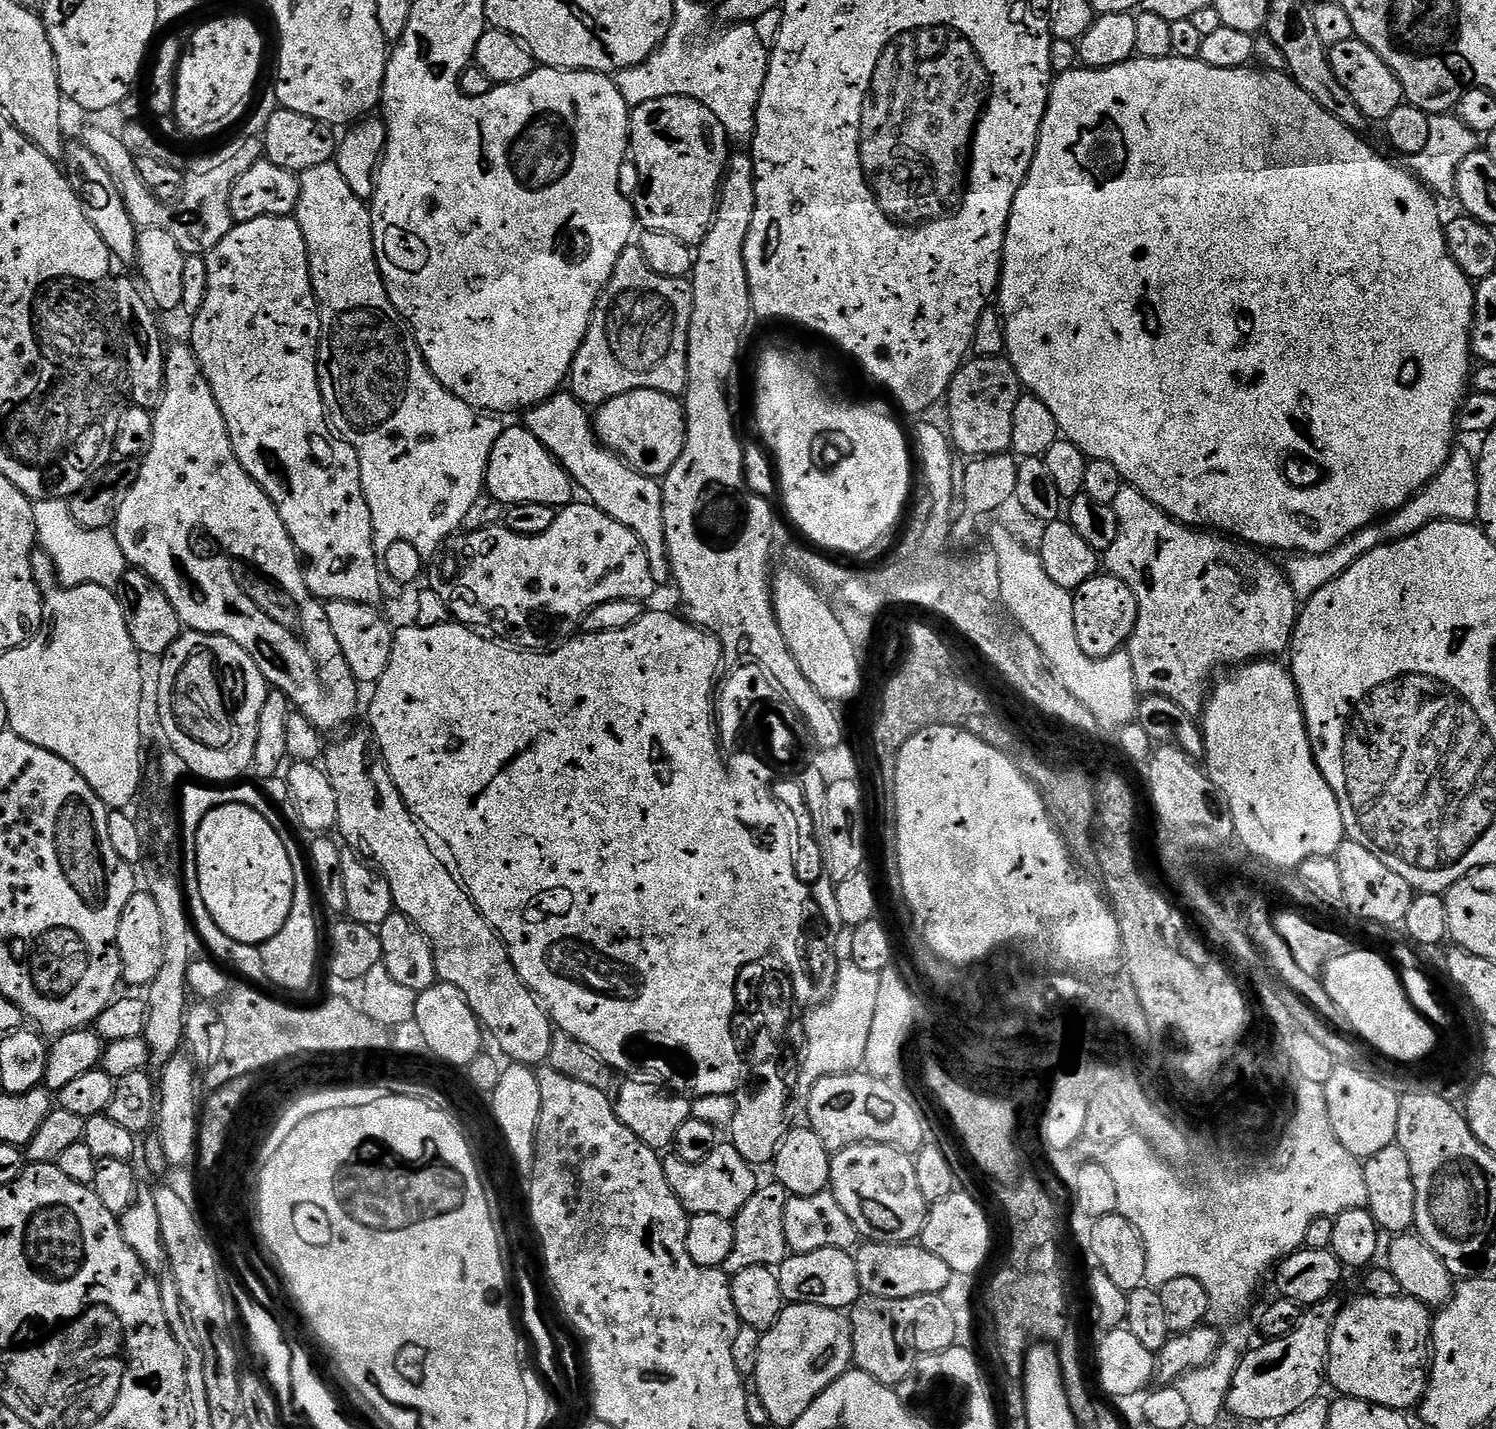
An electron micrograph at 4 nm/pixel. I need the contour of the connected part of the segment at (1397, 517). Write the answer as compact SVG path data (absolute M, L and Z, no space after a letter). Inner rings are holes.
M1453 447L1446 466L1442 466L1438 475L1421 492L1416 493L1408 503L1391 513L1379 526L1369 526L1358 530L1354 535L1345 538L1338 546L1334 546L1334 550L1329 552L1319 552L1313 556L1293 555L1289 559L1292 561L1286 564L1286 575L1297 601L1303 602L1309 600L1314 594L1318 594L1318 590L1322 590L1322 586L1334 582L1334 578L1338 578L1350 566L1354 566L1354 562L1358 562L1358 558L1370 554L1370 550L1374 550L1381 542L1400 540L1403 536L1409 536L1422 530L1428 524L1433 524L1435 520L1475 521L1478 510L1476 462L1477 457L1473 453L1471 456L1464 448Z

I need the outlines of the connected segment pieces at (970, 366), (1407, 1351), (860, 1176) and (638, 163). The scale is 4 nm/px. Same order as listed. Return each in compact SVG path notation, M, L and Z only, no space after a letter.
M979 356L973 357L956 372L948 387L946 405L948 404L948 434L953 447L968 458L982 456L1003 455L1011 449L1013 440L1013 414L1014 407L1023 395L1024 387L1020 383L1017 372L1011 362L1004 356Z
M1360 1294L1357 1300L1345 1303L1330 1334L1327 1383L1349 1400L1370 1402L1402 1413L1415 1409L1428 1391L1425 1368L1433 1319L1429 1305L1403 1294L1394 1298Z
M855 1144L832 1156L830 1190L865 1241L907 1244L919 1237L930 1207L918 1190L916 1161L893 1144Z
M685 96L658 98L631 109L628 142L630 164L636 167L640 183L634 195L639 227L674 234L689 246L700 245L716 216L720 182L730 159L730 141L722 122L697 100Z

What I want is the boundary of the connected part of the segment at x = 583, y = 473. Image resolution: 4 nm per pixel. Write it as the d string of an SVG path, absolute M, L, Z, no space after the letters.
M561 390L555 396L551 396L549 400L543 400L540 404L527 409L525 420L522 420L523 427L530 430L530 434L534 434L534 438L538 438L538 442L542 442L542 446L546 446L546 450L551 456L560 463L572 478L572 483L577 489L580 488L585 492L587 499L598 510L602 510L606 514L610 514L610 518L614 518L614 522L622 522L622 526L626 526L626 530L634 530L634 534L638 534L638 542L642 542L642 546L646 550L646 558L650 558L650 574L654 574L654 582L657 586L664 586L672 580L672 567L668 561L668 547L666 546L666 518L664 517L664 489L659 479L644 476L631 464L620 459L615 452L611 452L609 448L601 445L600 440L596 436L593 417L590 415L589 409L581 404L571 391Z

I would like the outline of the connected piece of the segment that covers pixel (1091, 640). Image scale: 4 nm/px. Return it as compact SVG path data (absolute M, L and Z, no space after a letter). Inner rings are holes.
M1097 574L1072 592L1074 634L1082 654L1090 658L1106 658L1127 645L1138 618L1138 606L1130 586L1111 574Z

